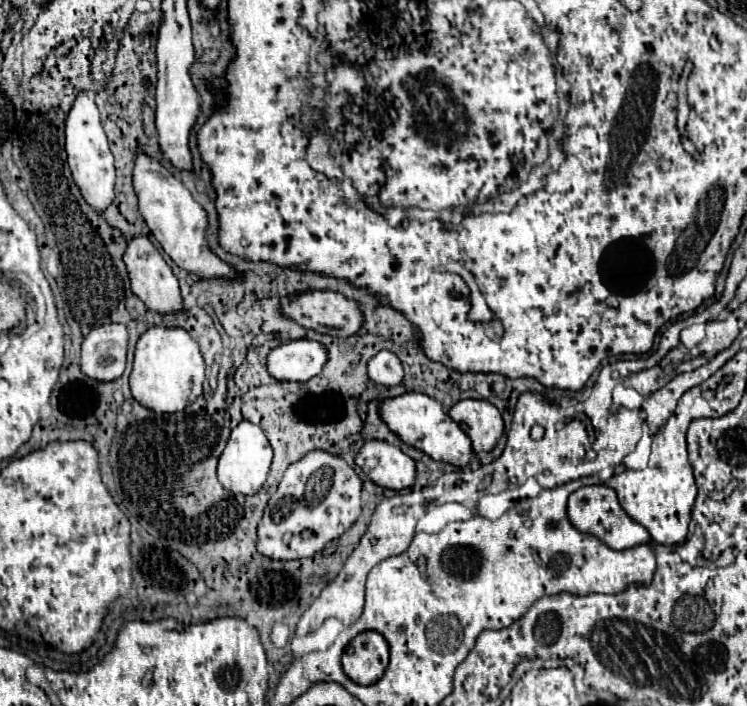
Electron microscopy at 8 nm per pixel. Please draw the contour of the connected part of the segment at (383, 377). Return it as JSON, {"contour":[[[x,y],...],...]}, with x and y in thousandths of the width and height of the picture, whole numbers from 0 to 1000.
{"contour":[[[509,497],[503,506],[493,511],[493,534],[506,545],[535,545],[541,534],[541,523],[535,508],[527,500]]]}

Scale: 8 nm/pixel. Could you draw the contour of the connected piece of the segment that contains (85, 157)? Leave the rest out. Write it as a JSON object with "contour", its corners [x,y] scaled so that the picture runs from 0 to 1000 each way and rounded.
{"contour":[[[107,129],[102,135],[102,143],[88,166],[88,217],[91,217],[91,234],[96,251],[107,265],[115,288],[123,290],[123,296],[129,299],[139,299],[153,282],[153,254],[155,254],[153,225],[145,211],[131,152],[126,146],[126,137],[118,129]]]}

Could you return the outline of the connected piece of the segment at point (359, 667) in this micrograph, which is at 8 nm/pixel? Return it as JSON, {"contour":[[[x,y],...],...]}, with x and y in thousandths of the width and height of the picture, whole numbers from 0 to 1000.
{"contour":[[[506,894],[479,897],[461,919],[461,953],[479,970],[503,967],[519,945],[519,908]]]}

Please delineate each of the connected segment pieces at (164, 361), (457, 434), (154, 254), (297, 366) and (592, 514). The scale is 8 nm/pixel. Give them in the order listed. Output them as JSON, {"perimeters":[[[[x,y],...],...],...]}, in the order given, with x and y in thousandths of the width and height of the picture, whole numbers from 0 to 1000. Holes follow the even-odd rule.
{"perimeters":[[[[201,463],[187,475],[179,497],[174,551],[179,565],[212,585],[244,582],[270,557],[273,508],[265,486],[244,463]]],[[[541,557],[535,562],[522,562],[509,568],[509,593],[519,599],[522,610],[533,616],[544,630],[562,636],[581,653],[597,653],[621,661],[632,650],[632,630],[627,616],[597,588],[592,574],[568,557]]],[[[185,333],[171,341],[169,358],[166,358],[166,373],[174,390],[174,404],[177,412],[203,438],[212,443],[238,443],[244,441],[244,421],[241,421],[241,407],[238,395],[233,392],[230,381],[220,370],[220,364],[212,358],[212,353],[203,347],[203,341],[193,333]]],[[[412,480],[386,483],[364,494],[356,506],[359,531],[369,540],[388,540],[388,542],[418,537],[431,525],[434,514],[436,514],[434,489]]],[[[793,687],[793,690],[776,690],[774,695],[768,695],[760,704],[760,732],[766,738],[766,744],[774,752],[790,755],[795,761],[803,761],[806,769],[811,769],[819,778],[838,778],[841,772],[857,772],[865,769],[870,763],[867,752],[854,744],[851,738],[846,738],[838,724],[827,715],[827,704],[825,695],[817,693],[814,687]],[[846,755],[846,758],[841,758]],[[841,761],[841,763],[838,763]],[[843,766],[843,769],[841,769]]]]}

